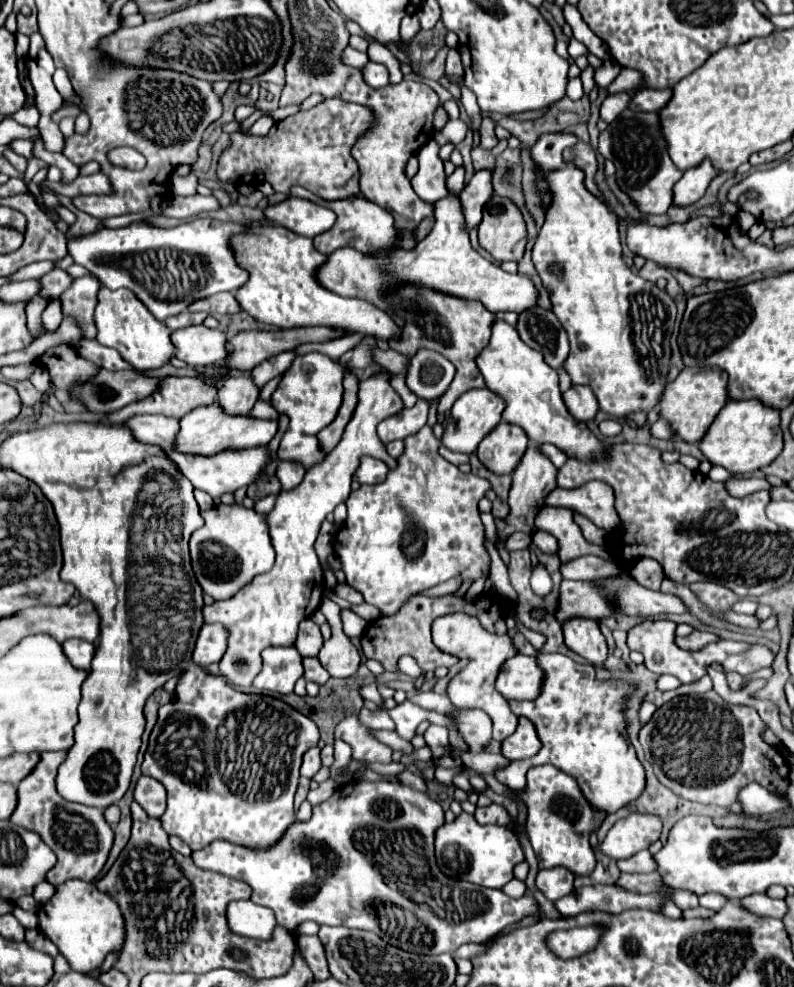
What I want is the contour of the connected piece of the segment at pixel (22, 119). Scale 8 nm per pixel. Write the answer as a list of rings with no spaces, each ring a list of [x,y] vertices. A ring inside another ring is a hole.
[[[32,103],[32,105],[20,109],[20,111],[14,113],[9,118],[14,119],[24,126],[36,127],[40,119],[40,111],[36,109],[36,103]]]

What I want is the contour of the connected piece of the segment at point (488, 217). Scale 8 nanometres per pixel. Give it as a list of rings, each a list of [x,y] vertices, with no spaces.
[[[494,195],[484,205],[484,217],[478,227],[480,247],[496,261],[520,261],[526,251],[528,231],[524,215],[508,197]]]

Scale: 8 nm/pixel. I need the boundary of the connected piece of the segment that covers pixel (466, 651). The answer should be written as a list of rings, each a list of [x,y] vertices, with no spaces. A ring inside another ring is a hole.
[[[452,613],[452,615],[438,617],[432,625],[432,639],[440,641],[442,643],[440,649],[444,651],[470,657],[468,665],[450,679],[448,689],[446,689],[454,709],[456,711],[484,709],[492,717],[494,739],[504,741],[506,737],[510,737],[516,731],[518,717],[512,713],[508,699],[496,689],[496,677],[500,673],[500,665],[504,665],[504,661],[508,661],[510,657],[518,655],[518,649],[514,647],[512,639],[508,635],[494,635],[494,633],[484,631],[474,617],[464,615],[464,613]]]

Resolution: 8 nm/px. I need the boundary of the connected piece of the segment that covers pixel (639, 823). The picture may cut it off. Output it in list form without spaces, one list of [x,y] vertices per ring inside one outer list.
[[[630,813],[614,823],[600,849],[612,859],[630,859],[638,851],[648,849],[654,841],[658,841],[660,833],[662,821],[656,815]]]

